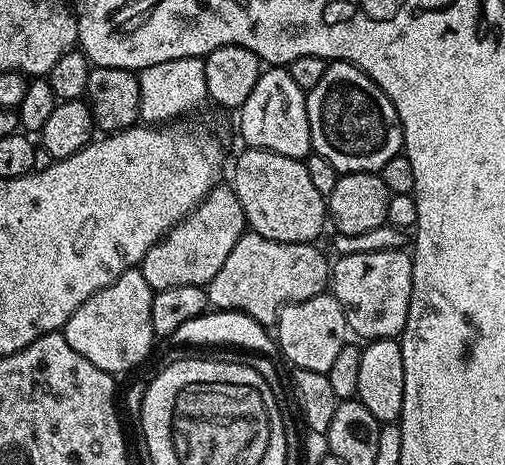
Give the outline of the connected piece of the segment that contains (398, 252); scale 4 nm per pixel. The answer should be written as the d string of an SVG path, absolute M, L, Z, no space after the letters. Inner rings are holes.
M402 249L353 253L338 257L330 271L329 288L344 307L346 327L351 334L366 337L367 342L397 338L408 319L408 303L412 299L411 254Z

